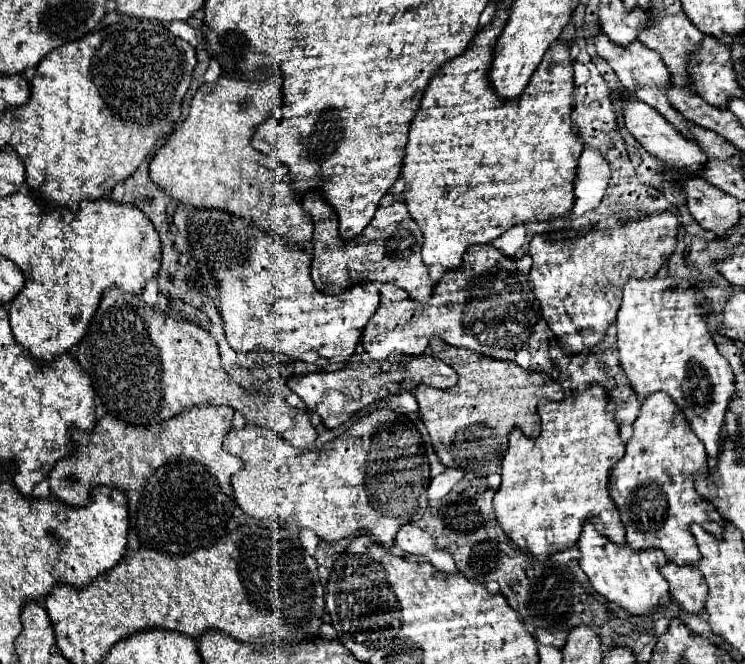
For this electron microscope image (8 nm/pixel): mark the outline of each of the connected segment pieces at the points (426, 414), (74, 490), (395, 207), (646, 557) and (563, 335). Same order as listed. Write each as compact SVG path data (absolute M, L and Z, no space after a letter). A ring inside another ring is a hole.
M437 337L431 339L429 347L433 357L457 371L459 381L453 389L445 391L417 387L414 394L419 403L421 421L429 431L439 461L447 467L461 469L465 475L485 477L489 473L499 473L501 459L507 451L507 437L513 427L521 429L527 437L537 437L537 403L541 399L561 401L565 397L563 387L549 375L525 371L517 363L503 363L469 349L449 347Z
M193 407L171 421L153 427L135 427L123 423L111 415L97 421L93 433L73 433L77 453L57 461L49 473L51 499L69 507L85 507L91 501L91 491L99 485L121 489L129 503L131 531L137 533L141 545L167 555L187 555L199 547L213 545L227 533L227 521L233 515L235 499L231 489L231 477L243 467L243 463L221 449L225 433L231 429L231 407Z
M309 193L303 199L303 209L309 211L313 221L313 263L311 263L311 279L315 287L323 295L337 297L343 291L349 291L353 283L359 281L377 281L377 283L393 283L409 293L409 297L417 303L429 303L433 295L433 281L429 279L429 269L421 261L421 243L423 233L411 221L403 199L385 195L381 205L361 235L351 241L341 241L337 233L337 215L335 211L319 201L315 193ZM403 221L411 221L409 227L395 227ZM415 225L415 227L411 227ZM335 271L335 273L333 273ZM335 277L335 279L333 279Z
M591 523L583 527L577 545L581 553L579 557L581 569L589 577L591 587L607 601L623 607L629 615L635 617L647 617L653 613L661 613L665 609L663 599L667 599L669 595L669 585L659 573L659 569L667 565L667 557L663 555L663 551L647 549L643 553L635 553L627 545L617 547L611 541L607 541L603 535L599 535Z
M663 211L619 229L593 229L575 241L551 243L545 235L535 235L529 245L529 255L533 257L529 279L535 299L541 303L541 315L555 333L555 343L563 351L595 347L615 321L623 285L631 277L655 277L675 251L677 231L677 217L671 211Z

